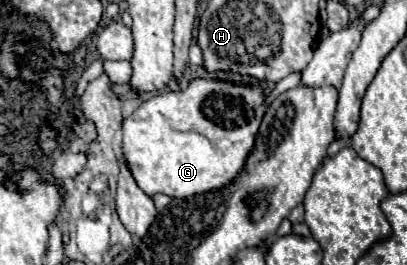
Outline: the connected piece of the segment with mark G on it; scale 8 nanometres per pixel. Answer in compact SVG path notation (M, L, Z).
M190 79L186 89L174 93L166 91L144 101L130 117L122 121L122 153L124 159L146 195L164 193L168 197L184 199L198 193L218 191L236 181L246 165L248 155L254 151L258 127L268 111L264 83L244 85L224 79Z

